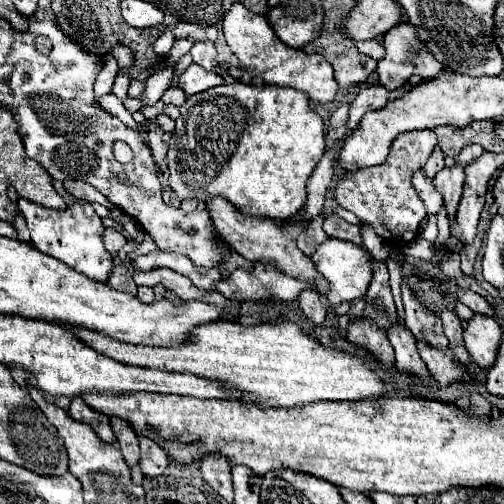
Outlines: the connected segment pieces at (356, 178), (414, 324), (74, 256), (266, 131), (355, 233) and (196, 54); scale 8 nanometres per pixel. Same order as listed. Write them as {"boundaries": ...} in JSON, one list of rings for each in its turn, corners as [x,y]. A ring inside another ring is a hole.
{"boundaries":[[[[418,130],[400,134],[392,148],[390,156],[382,166],[364,168],[358,172],[348,172],[336,184],[336,200],[342,208],[354,212],[360,222],[374,226],[378,236],[394,242],[412,242],[418,236],[420,222],[426,218],[426,206],[418,198],[412,186],[412,174],[424,166],[430,152],[438,144],[438,138],[432,130]]],[[[402,280],[402,300],[404,300],[404,310],[406,310],[406,314],[404,314],[406,326],[416,336],[416,340],[424,340],[440,350],[446,350],[448,340],[442,332],[440,316],[436,312],[432,312],[430,308],[426,308],[416,298],[416,294],[412,292],[412,288],[408,286],[406,280]]],[[[12,190],[12,200],[18,204],[18,210],[24,214],[32,244],[40,252],[66,262],[70,268],[82,272],[84,276],[92,280],[98,280],[98,282],[108,280],[112,270],[112,256],[110,252],[106,252],[102,242],[102,232],[104,232],[102,220],[90,204],[70,204],[66,210],[52,210],[52,208],[34,204],[26,198],[20,198],[16,190]]],[[[234,82],[234,84],[220,84],[210,90],[198,92],[194,96],[188,96],[186,102],[180,106],[180,118],[176,120],[176,130],[172,140],[168,142],[168,172],[170,180],[168,186],[176,192],[180,200],[184,198],[198,198],[198,200],[208,200],[212,196],[224,196],[228,198],[236,208],[240,208],[246,214],[252,216],[296,216],[298,210],[306,204],[306,182],[312,176],[312,170],[320,162],[322,154],[326,152],[326,136],[324,136],[324,122],[322,118],[310,108],[310,100],[304,92],[298,92],[294,88],[282,88],[282,86],[254,86],[254,84],[244,84],[244,82]]],[[[330,214],[324,218],[324,232],[330,238],[338,238],[338,240],[348,240],[354,244],[362,244],[362,236],[360,236],[360,226],[352,226],[346,220],[342,220],[336,214]]],[[[196,42],[190,50],[194,64],[202,66],[204,70],[212,70],[216,66],[216,48],[212,42]]]]}

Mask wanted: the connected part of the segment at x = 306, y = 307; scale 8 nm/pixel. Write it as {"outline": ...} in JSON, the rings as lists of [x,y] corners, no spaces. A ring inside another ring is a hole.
{"outline":[[[304,290],[298,296],[297,301],[300,302],[302,312],[314,322],[314,324],[322,324],[326,320],[326,308],[320,302],[320,294],[314,290]]]}

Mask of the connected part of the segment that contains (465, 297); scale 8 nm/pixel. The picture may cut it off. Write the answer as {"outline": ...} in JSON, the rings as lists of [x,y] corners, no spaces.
{"outline":[[[458,288],[458,292],[456,292],[456,296],[458,296],[458,300],[460,302],[464,302],[472,312],[476,312],[476,314],[488,314],[488,316],[492,316],[492,306],[488,304],[488,300],[484,298],[484,296],[480,296],[480,294],[476,294],[476,292],[472,292],[472,290],[464,290],[464,288]]]}

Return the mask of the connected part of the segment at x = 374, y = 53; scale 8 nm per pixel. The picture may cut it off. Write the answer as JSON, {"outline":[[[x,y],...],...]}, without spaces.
{"outline":[[[356,40],[354,44],[362,54],[366,54],[366,56],[370,56],[374,60],[382,60],[384,58],[384,48],[380,46],[378,40]]]}

